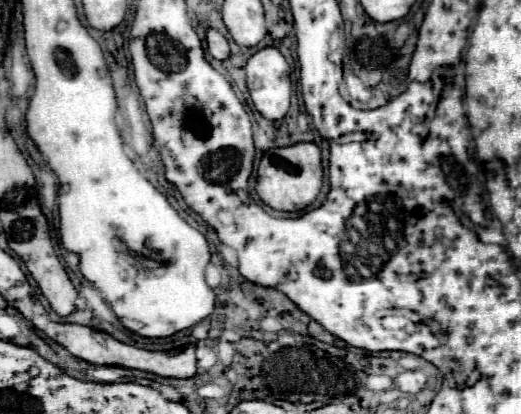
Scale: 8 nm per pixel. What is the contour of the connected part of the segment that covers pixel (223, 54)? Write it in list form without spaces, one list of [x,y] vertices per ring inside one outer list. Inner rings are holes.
[[[207,30],[207,48],[209,48],[211,56],[217,60],[225,60],[229,56],[229,42],[217,30]]]

